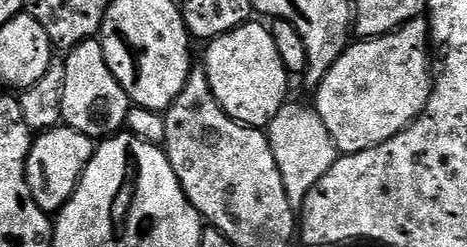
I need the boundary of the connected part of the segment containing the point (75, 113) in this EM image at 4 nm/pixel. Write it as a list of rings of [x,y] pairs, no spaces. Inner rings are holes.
[[[98,39],[86,40],[66,53],[65,86],[61,94],[62,123],[68,128],[92,138],[114,136],[127,123],[132,102],[125,90],[113,78],[113,70],[105,62],[105,54]]]

